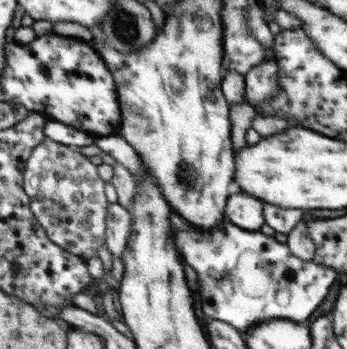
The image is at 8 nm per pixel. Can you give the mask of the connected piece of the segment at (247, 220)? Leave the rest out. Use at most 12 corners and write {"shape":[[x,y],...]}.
{"shape":[[242,191],[228,198],[225,217],[245,231],[265,223],[262,201]]}

